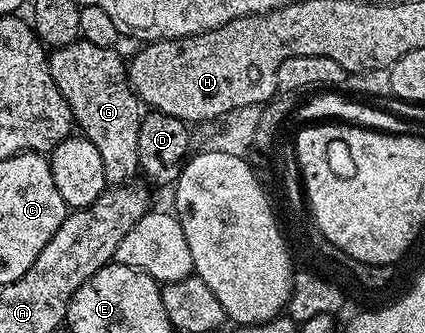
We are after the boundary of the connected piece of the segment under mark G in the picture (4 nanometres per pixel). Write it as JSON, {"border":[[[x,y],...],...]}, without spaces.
{"border":[[[78,38],[72,44],[54,48],[48,53],[51,78],[55,78],[55,86],[59,86],[59,94],[63,94],[80,135],[89,140],[91,146],[95,146],[95,150],[99,150],[99,158],[103,158],[105,182],[109,186],[120,186],[132,181],[133,174],[138,173],[139,126],[143,115],[143,105],[129,84],[126,57],[121,57],[117,51],[116,47],[95,46]]]}

